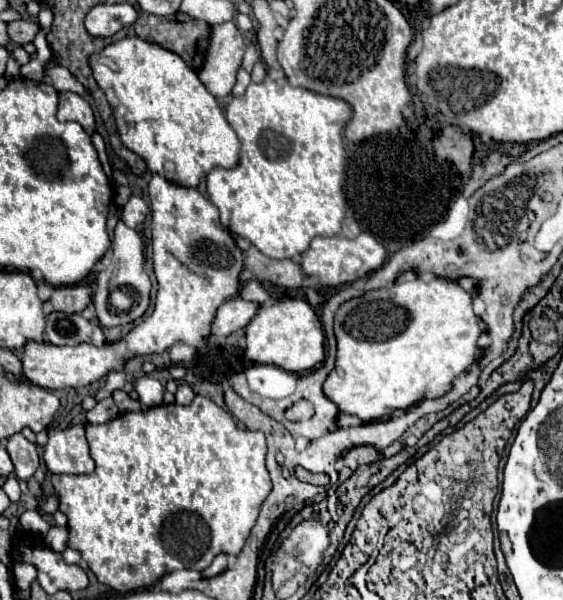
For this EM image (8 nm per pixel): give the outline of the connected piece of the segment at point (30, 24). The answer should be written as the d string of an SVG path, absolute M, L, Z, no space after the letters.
M21 19L21 21L9 23L9 37L17 45L31 43L35 39L37 31L39 31L39 25L35 21L29 21L29 19Z

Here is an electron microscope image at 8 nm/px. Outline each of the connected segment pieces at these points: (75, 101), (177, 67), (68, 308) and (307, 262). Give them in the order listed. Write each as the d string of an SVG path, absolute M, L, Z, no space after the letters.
M67 91L59 93L57 119L81 123L81 127L85 127L85 131L89 133L95 131L95 119L93 119L91 105L77 93L67 93Z
M127 37L113 45L107 45L101 53L91 55L91 67L95 81L103 89L121 135L121 143L145 159L153 173L159 173L171 183L181 187L197 187L201 179L215 167L233 169L239 163L239 139L233 127L221 113L215 97L205 89L199 77L185 65L185 61L139 37Z
M89 285L55 287L55 291L53 291L49 301L51 301L55 311L81 313L91 303L91 289L89 289Z
M361 233L357 239L347 239L341 235L325 237L325 239L315 237L311 241L309 251L301 255L301 267L309 277L319 277L321 285L341 287L369 275L371 271L377 271L385 263L385 257L387 257L387 249L371 233Z

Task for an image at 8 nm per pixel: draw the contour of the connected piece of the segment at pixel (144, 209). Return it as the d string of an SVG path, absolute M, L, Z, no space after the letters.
M131 197L131 199L127 201L127 205L123 207L121 219L123 219L123 223L125 223L127 227L133 227L133 229L135 229L137 225L141 225L141 223L145 221L147 213L149 213L147 203L145 203L141 197Z

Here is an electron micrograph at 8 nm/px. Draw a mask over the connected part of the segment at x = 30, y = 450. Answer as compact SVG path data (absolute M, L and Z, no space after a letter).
M21 433L7 439L7 453L15 465L15 475L21 481L29 481L39 467L39 453L33 443L29 443Z

